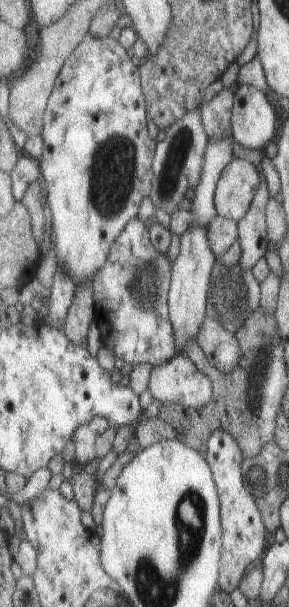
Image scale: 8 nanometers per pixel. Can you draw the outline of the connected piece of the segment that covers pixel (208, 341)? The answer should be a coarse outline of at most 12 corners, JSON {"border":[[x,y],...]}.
{"border":[[208,316],[199,342],[210,363],[234,374],[244,356],[238,334]]}

